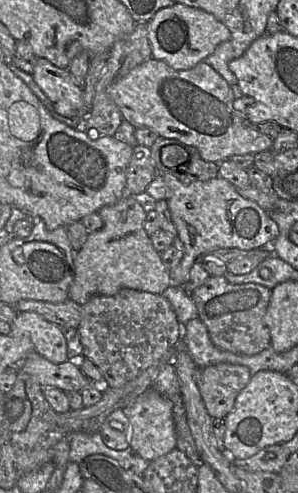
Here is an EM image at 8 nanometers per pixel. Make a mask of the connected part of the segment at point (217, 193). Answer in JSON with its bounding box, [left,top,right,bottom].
[160,172,279,287]

